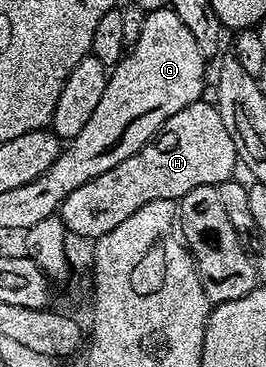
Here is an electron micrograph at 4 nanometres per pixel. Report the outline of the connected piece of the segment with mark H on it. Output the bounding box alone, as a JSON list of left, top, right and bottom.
[58,100,236,240]

